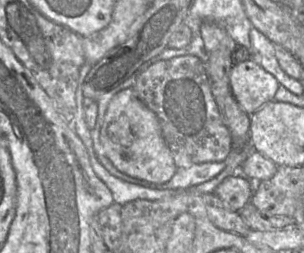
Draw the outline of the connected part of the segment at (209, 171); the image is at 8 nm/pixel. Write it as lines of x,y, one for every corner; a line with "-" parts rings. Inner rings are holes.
103,148
102,152
103,155
98,155
95,151
98,160
113,176
126,182
156,189
189,189
218,176
226,167
225,161
199,163
188,168
178,167
175,174
168,182
159,184
137,179
122,173
105,155

